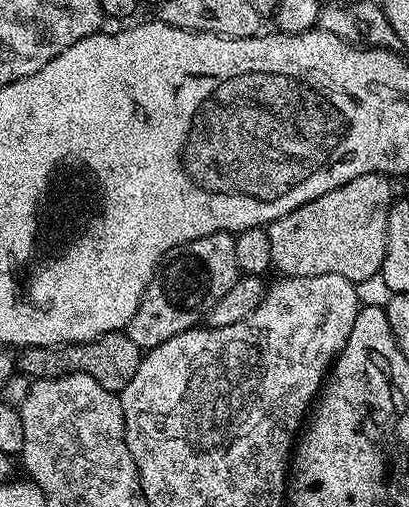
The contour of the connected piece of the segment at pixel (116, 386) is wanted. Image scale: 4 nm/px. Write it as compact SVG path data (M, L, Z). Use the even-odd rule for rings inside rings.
M127 332L103 334L89 342L71 342L61 346L26 346L18 354L19 373L30 379L61 378L67 374L85 374L94 376L98 384L107 390L121 391L134 380L134 372L138 372L138 364L142 351L134 340L130 340Z

